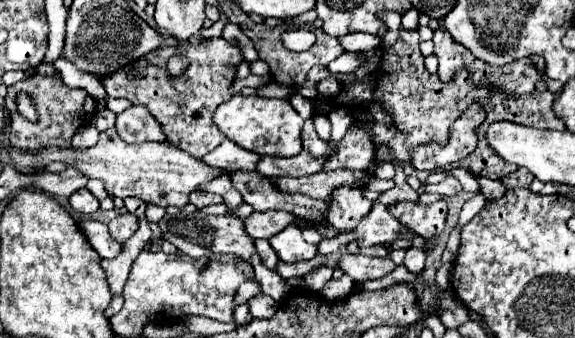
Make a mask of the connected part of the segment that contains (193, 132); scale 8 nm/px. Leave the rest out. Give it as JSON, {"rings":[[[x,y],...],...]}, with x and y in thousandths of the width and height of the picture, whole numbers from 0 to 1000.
{"rings":[[[386,109],[355,115],[344,139],[320,139],[320,163],[327,163],[330,198],[320,216],[320,234],[310,234],[306,246],[292,246],[292,234],[285,234],[282,204],[292,163],[299,163],[299,145],[278,139],[223,186],[212,204],[181,222],[174,240],[191,287],[216,287],[230,311],[254,317],[264,346],[285,376],[299,429],[327,447],[341,470],[351,470],[351,459],[376,441],[393,411],[393,399],[376,376],[369,340],[383,305],[403,287],[397,263],[407,240],[410,198],[421,186],[417,145],[403,139],[403,127],[390,121]]]}

